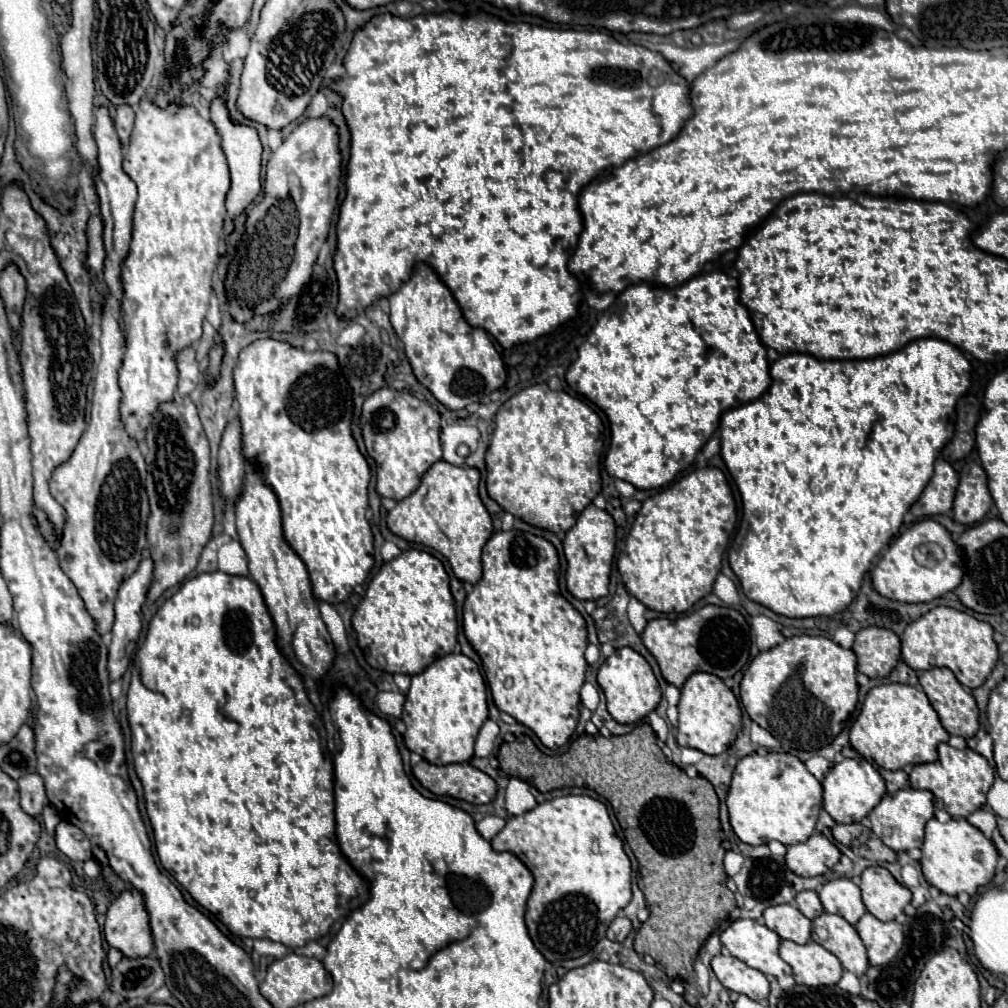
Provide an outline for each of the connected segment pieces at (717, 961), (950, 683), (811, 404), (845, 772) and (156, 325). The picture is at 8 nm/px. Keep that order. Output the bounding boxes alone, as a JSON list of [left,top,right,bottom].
[[711,955,769,1001],[919,667,979,739],[721,339,971,617],[823,759,887,823],[119,95,229,441]]

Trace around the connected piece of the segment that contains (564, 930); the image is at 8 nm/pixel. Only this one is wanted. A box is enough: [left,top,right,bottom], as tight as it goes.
[491,795,631,963]

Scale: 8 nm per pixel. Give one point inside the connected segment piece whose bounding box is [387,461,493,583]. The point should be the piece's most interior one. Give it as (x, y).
(445, 513)

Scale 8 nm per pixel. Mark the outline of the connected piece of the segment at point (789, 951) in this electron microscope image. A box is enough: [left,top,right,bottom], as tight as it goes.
[779,941,843,987]

